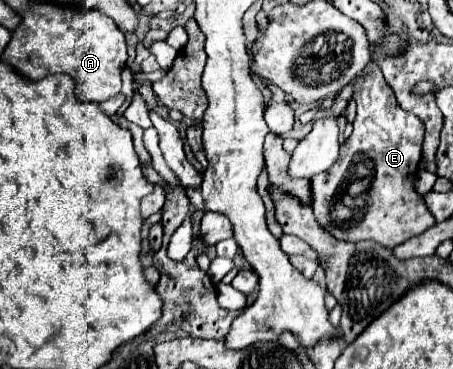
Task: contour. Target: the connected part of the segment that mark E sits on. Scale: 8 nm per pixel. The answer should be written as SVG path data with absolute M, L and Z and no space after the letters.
M376 68L372 74L362 76L356 82L354 90L356 100L356 118L352 136L340 146L338 162L328 170L312 178L312 212L318 224L344 242L364 242L372 240L382 246L398 246L412 236L422 234L430 226L436 224L434 216L424 204L424 198L416 192L414 182L418 174L418 162L422 156L422 120L416 114L402 110L390 90L388 82L382 78L382 72Z

